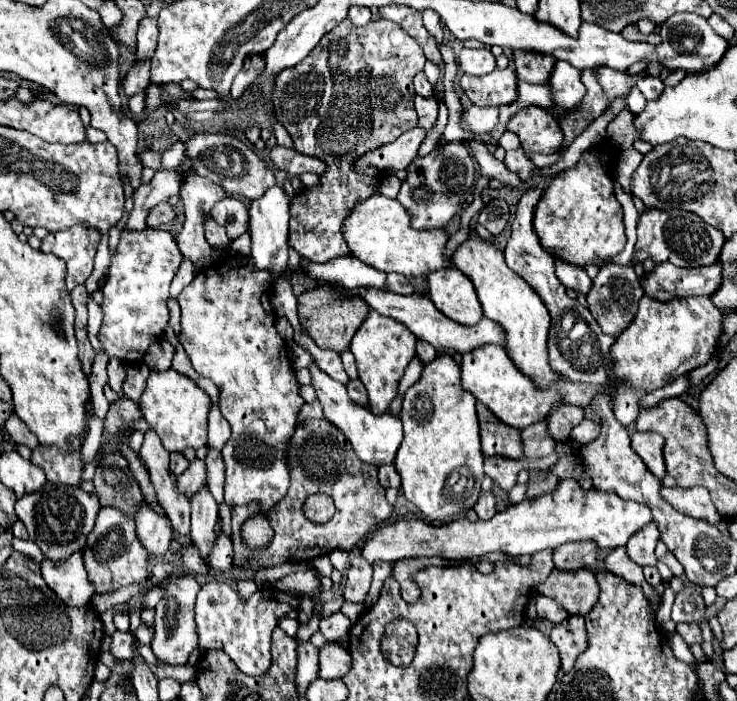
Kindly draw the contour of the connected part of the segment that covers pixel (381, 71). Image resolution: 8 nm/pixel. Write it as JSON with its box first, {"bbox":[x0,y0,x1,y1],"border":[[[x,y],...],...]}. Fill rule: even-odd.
{"bbox":[273,19,425,263],"border":[[[379,19],[355,29],[349,21],[341,21],[333,31],[323,35],[317,47],[301,63],[277,75],[273,85],[275,117],[287,129],[293,139],[293,147],[299,153],[317,157],[327,165],[325,175],[321,175],[321,185],[303,189],[291,203],[289,247],[295,249],[303,261],[327,263],[335,257],[349,255],[349,247],[341,235],[345,215],[349,215],[357,203],[373,195],[383,179],[383,171],[377,167],[357,171],[355,161],[363,157],[363,153],[395,141],[399,135],[417,125],[417,113],[413,107],[413,77],[423,69],[423,63],[425,57],[419,43],[409,37],[397,23]]]}

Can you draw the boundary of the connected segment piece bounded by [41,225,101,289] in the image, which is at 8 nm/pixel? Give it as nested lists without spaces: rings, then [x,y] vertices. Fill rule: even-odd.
[[[69,227],[65,231],[49,233],[41,241],[43,253],[53,253],[67,263],[67,287],[73,289],[83,285],[93,271],[93,257],[101,235],[97,231],[87,231],[85,227]]]

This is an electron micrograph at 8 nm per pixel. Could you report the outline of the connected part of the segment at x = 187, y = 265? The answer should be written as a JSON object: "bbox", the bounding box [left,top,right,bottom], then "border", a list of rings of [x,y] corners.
{"bbox":[171,259,195,299],"border":[[[183,259],[179,273],[175,275],[175,279],[173,279],[173,283],[171,283],[171,297],[177,299],[179,291],[181,291],[185,285],[189,285],[189,283],[193,281],[193,277],[195,277],[195,267],[193,267],[193,263],[191,263],[189,259]]]}

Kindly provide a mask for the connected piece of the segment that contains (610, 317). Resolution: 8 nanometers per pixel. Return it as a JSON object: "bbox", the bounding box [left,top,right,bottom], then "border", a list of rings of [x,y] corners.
{"bbox":[587,265,643,337],"border":[[[607,265],[607,267],[601,267],[597,277],[593,279],[593,291],[589,291],[589,295],[587,295],[587,307],[593,313],[599,327],[603,329],[603,333],[617,337],[635,319],[637,303],[641,297],[643,297],[643,291],[641,291],[641,285],[637,283],[633,267]]]}

